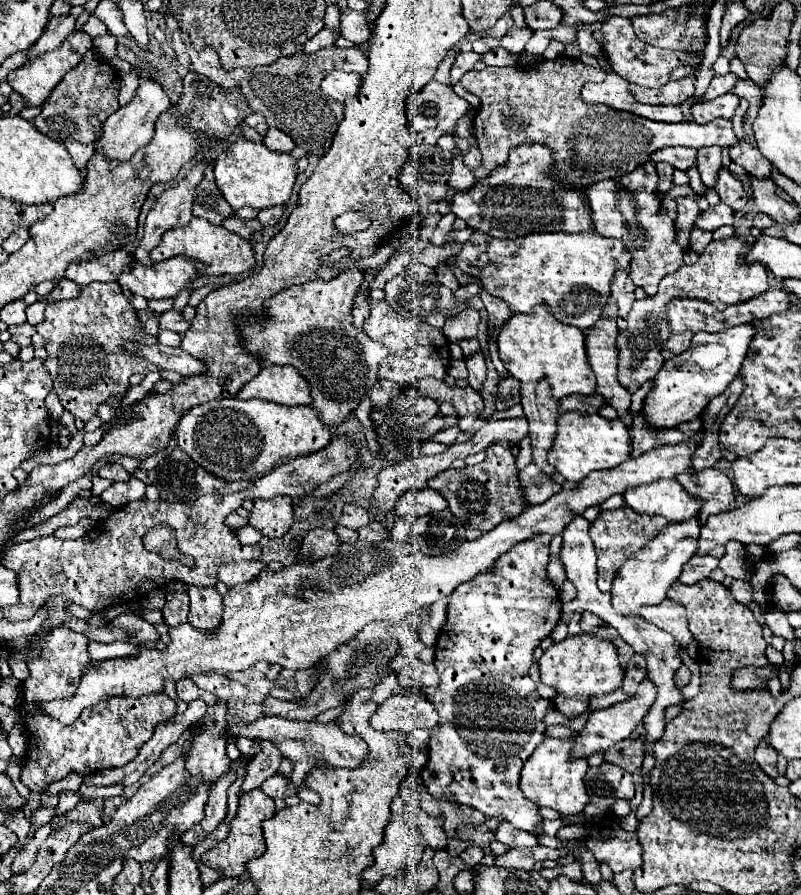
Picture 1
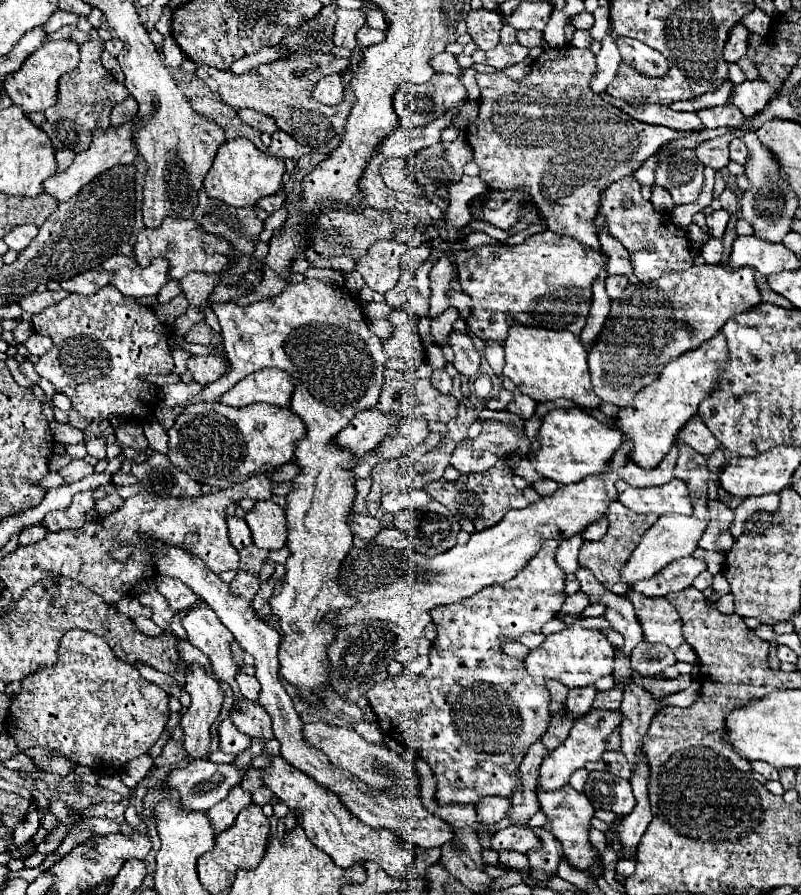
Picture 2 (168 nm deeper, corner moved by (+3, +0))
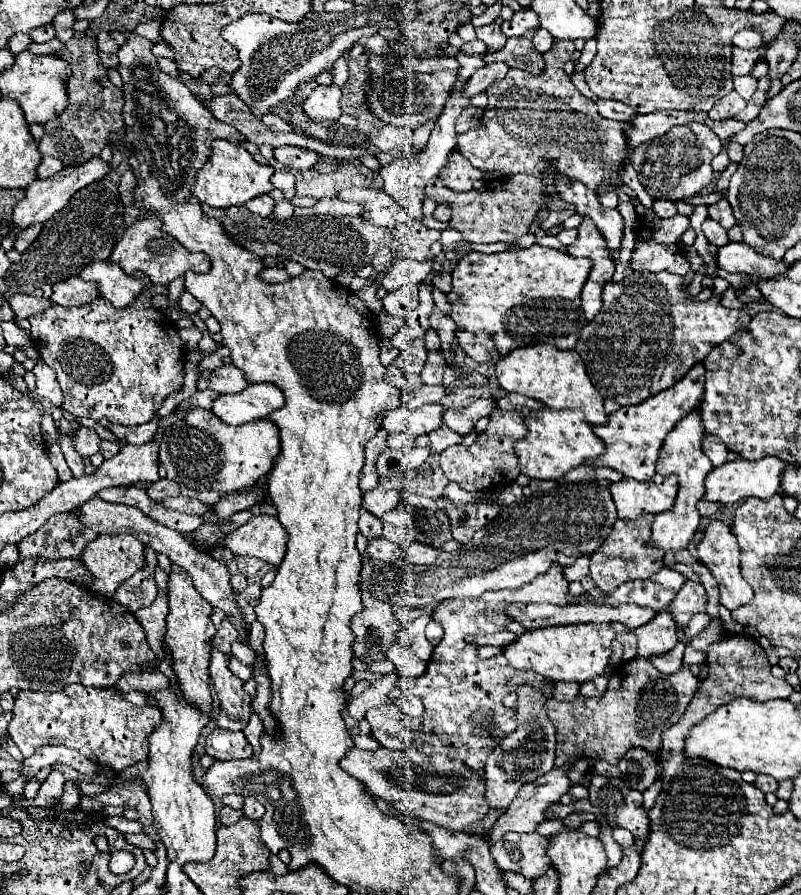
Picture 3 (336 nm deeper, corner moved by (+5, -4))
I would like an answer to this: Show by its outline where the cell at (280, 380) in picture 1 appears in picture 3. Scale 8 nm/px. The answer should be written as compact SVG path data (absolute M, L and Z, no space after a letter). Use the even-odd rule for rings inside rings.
M274 383L248 385L240 393L220 395L212 411L228 425L244 425L248 421L264 419L272 411L284 407L284 395Z

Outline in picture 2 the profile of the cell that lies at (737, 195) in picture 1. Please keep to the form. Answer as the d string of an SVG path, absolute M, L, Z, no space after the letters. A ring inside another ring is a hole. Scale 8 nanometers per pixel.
M726 189L722 195L720 195L720 203L722 203L722 209L724 211L728 211L730 215L734 215L736 211L738 211L738 197L736 197L736 193L732 191L732 189Z

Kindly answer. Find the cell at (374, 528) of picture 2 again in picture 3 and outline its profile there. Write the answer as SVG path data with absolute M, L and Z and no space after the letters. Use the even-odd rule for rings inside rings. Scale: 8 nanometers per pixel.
M370 537L366 553L372 559L380 559L380 561L396 561L396 559L404 557L404 551L396 543L392 543L384 537Z

